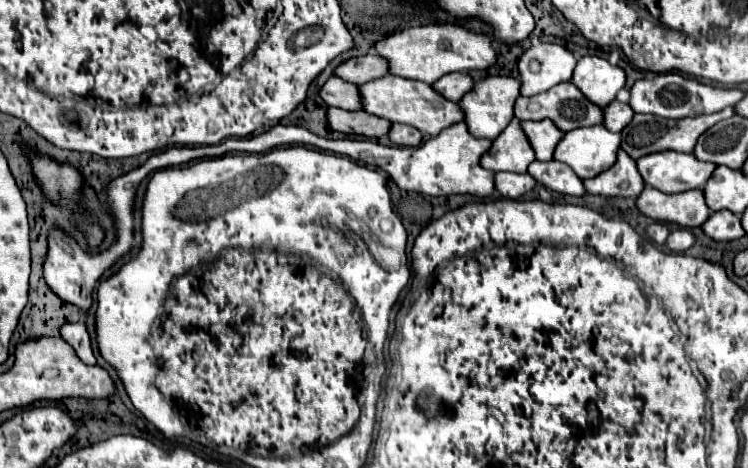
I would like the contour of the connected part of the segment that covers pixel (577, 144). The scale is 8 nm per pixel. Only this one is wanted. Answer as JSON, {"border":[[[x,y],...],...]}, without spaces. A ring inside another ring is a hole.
{"border":[[[591,125],[565,133],[555,159],[567,163],[581,179],[591,179],[615,165],[619,149],[621,133],[611,133],[605,125]]]}

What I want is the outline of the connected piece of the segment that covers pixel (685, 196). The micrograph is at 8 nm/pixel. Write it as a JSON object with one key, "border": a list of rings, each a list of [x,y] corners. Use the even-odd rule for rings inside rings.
{"border":[[[645,187],[637,199],[637,207],[651,219],[677,223],[681,227],[699,227],[711,215],[703,189],[689,189],[667,195],[655,187]]]}

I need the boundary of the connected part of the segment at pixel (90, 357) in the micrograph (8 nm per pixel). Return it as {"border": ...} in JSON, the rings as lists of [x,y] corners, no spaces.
{"border":[[[79,321],[75,325],[63,325],[61,337],[75,349],[75,353],[81,357],[83,363],[87,363],[87,365],[97,363],[95,353],[91,349],[91,339],[89,339],[89,333],[87,333],[85,321]]]}

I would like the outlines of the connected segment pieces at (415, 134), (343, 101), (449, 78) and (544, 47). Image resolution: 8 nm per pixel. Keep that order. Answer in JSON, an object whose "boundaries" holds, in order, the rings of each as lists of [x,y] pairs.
{"boundaries":[[[[395,123],[389,131],[389,137],[395,145],[401,145],[401,147],[419,147],[423,141],[423,135],[419,129],[403,123]]],[[[331,77],[323,85],[321,99],[329,107],[339,107],[345,111],[361,111],[363,109],[363,97],[361,97],[359,87],[341,77]]],[[[449,73],[435,81],[435,89],[439,89],[439,93],[443,93],[443,97],[451,101],[461,101],[463,95],[467,95],[473,87],[475,81],[469,73]]],[[[557,43],[531,45],[519,59],[521,95],[531,97],[551,89],[557,83],[571,81],[577,59]]]]}

